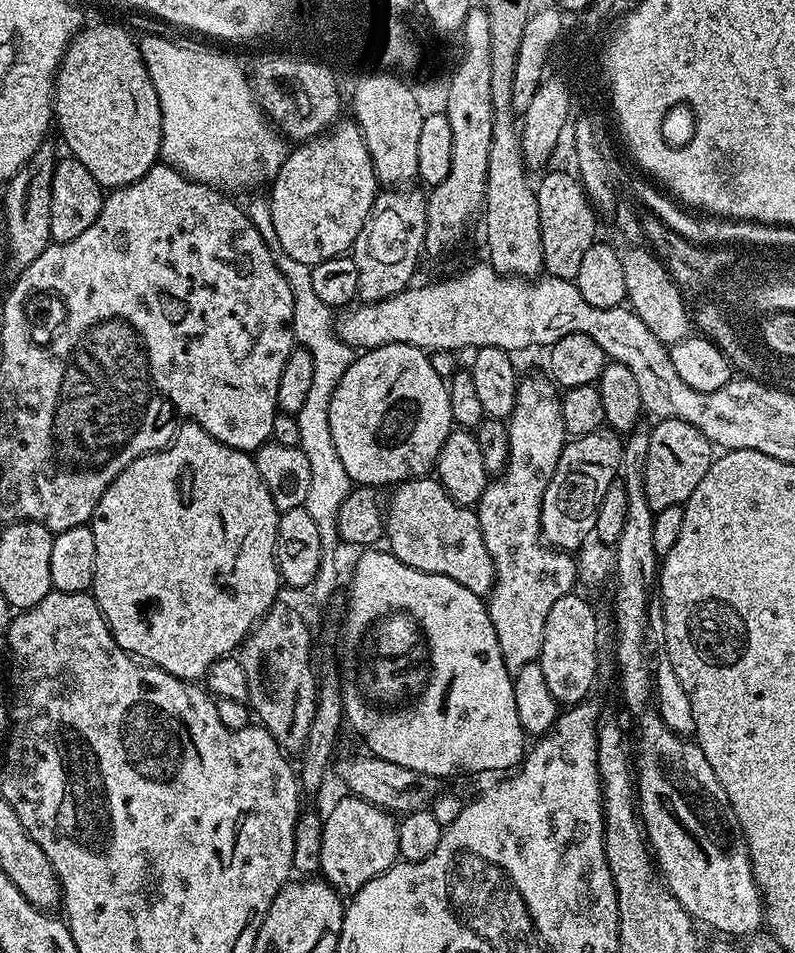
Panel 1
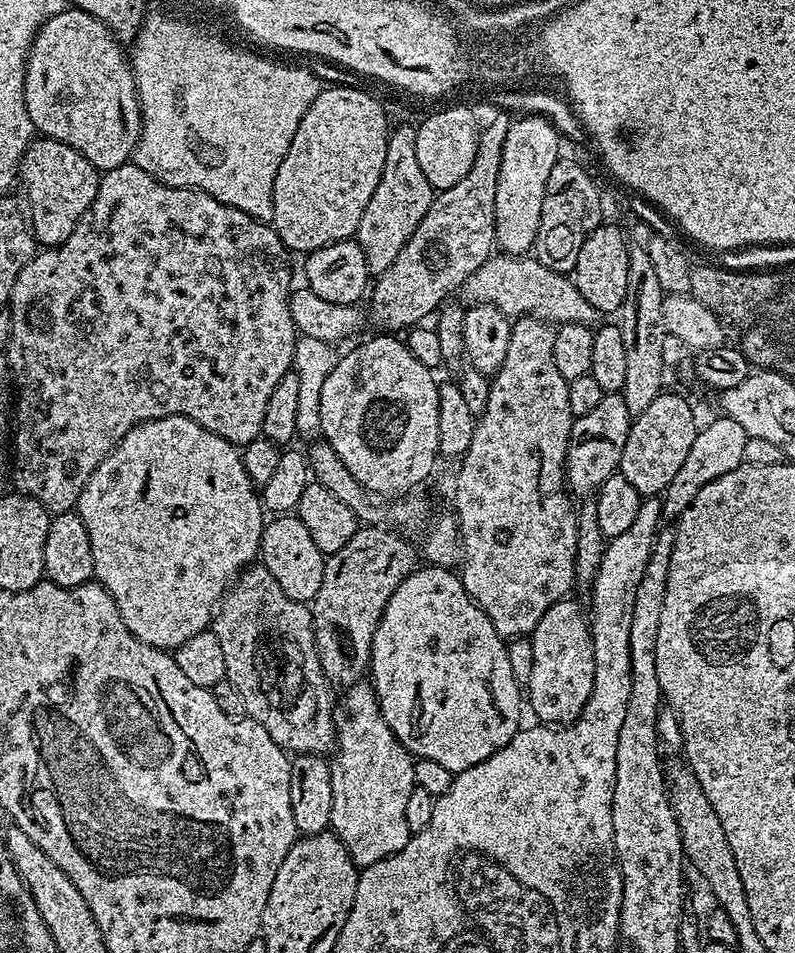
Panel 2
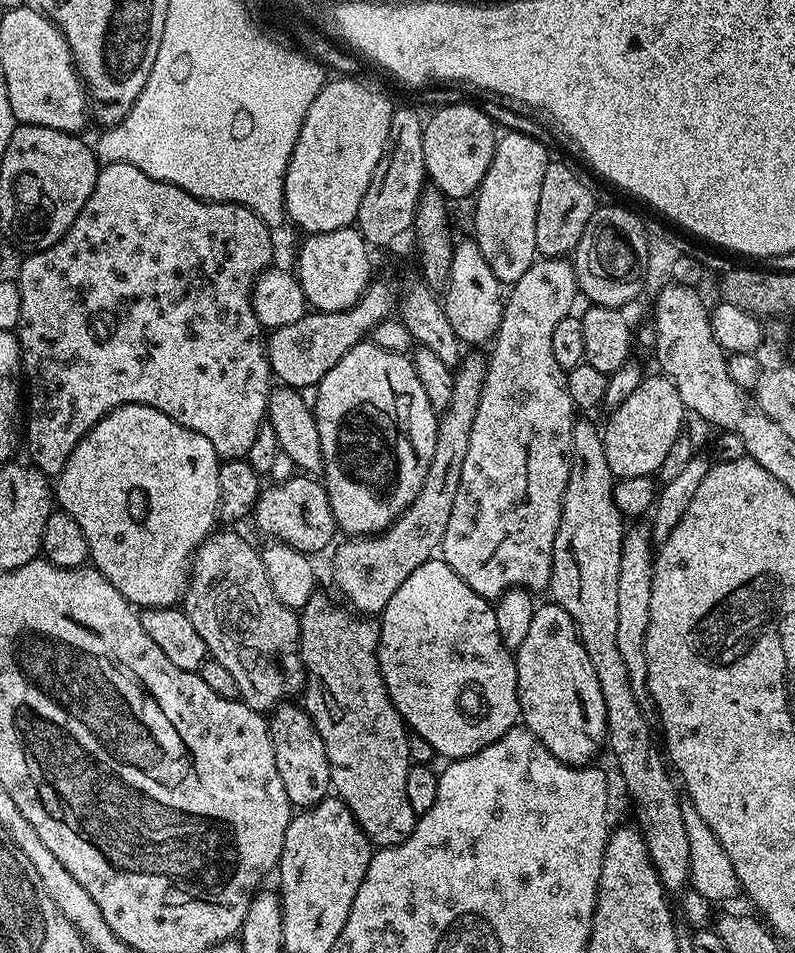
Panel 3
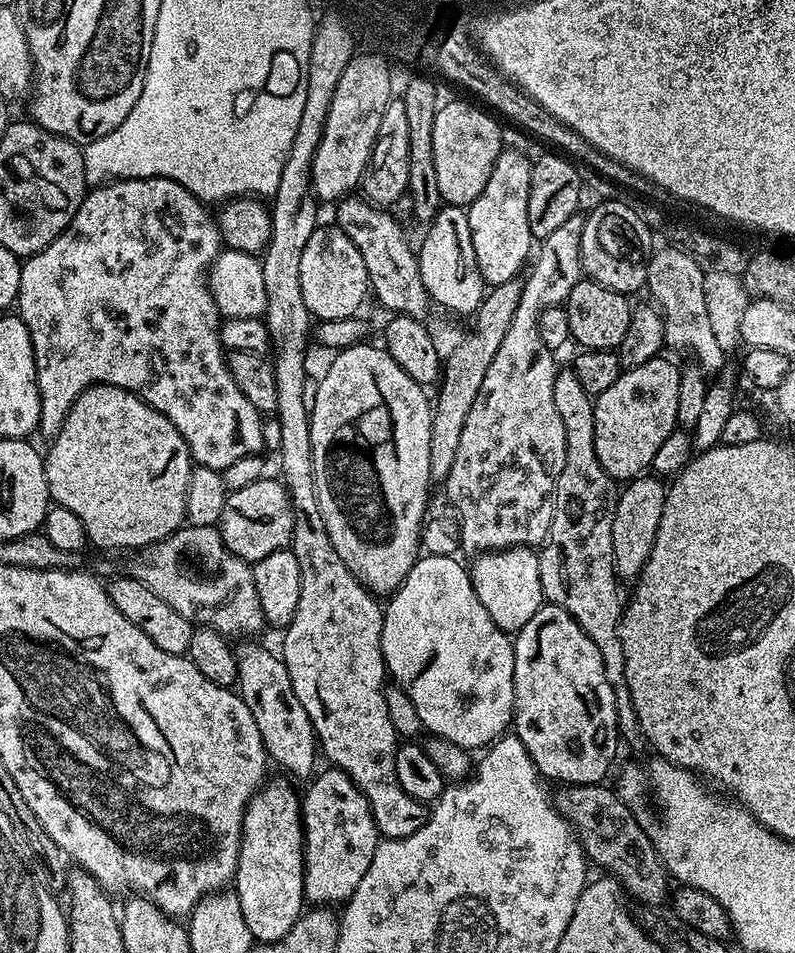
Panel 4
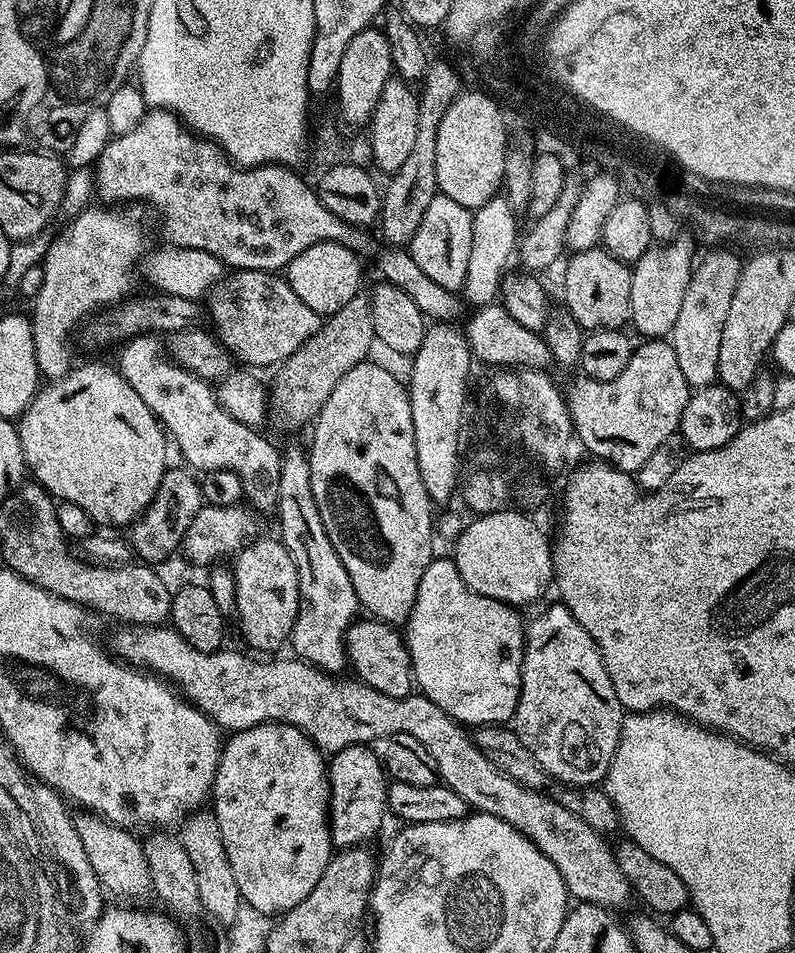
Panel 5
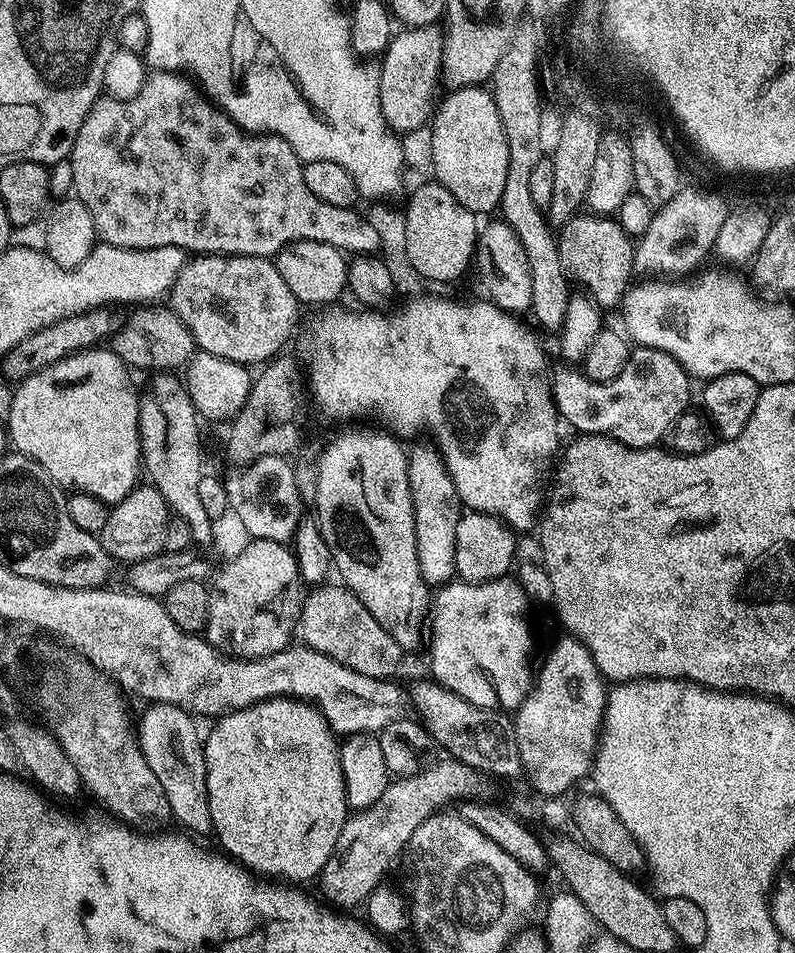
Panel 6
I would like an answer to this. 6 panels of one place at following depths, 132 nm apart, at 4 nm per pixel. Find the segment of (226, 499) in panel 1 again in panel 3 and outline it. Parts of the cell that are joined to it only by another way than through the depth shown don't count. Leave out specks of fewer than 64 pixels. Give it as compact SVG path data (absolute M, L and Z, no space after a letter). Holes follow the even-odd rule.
M124 404L112 412L108 412L98 423L78 442L78 446L70 454L70 458L60 475L54 480L54 500L59 511L70 514L78 526L82 526L82 534L86 534L88 543L88 555L91 567L97 568L105 578L128 599L128 603L137 609L145 608L171 608L179 605L184 598L184 592L188 588L188 577L192 567L192 558L196 555L200 543L212 535L218 524L220 515L220 483L218 474L221 466L220 455L214 450L210 438L202 438L194 430L174 422L166 414L162 414L157 408L151 408L145 404Z

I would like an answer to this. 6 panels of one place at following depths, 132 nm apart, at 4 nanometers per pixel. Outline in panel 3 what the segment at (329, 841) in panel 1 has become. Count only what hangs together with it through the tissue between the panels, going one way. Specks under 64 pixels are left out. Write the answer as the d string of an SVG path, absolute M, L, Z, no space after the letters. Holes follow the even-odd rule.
M313 594L299 613L300 653L306 677L302 707L308 712L322 742L325 743L331 791L339 796L342 802L346 802L350 814L354 814L358 826L373 845L389 848L401 844L410 835L418 814L410 806L410 798L406 798L408 768L396 760L376 760L376 744L407 745L410 732L388 696L386 682L382 678L379 623L349 610L343 603L335 604L330 597L320 595Z

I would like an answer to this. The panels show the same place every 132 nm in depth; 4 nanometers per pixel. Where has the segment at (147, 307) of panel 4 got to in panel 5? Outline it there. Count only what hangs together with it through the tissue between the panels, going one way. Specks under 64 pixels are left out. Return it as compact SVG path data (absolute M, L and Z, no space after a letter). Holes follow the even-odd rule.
M135 203L99 207L89 206L71 217L68 236L53 239L48 245L48 253L44 255L44 277L32 304L30 319L36 365L41 377L48 382L72 371L72 340L74 344L78 325L93 315L98 306L119 304L126 294L133 291L131 288L136 284L136 276L132 271L149 251L144 216ZM152 334L129 340L119 349L118 371L130 386L134 386L134 390L138 390L138 398L146 402L165 433L174 441L175 451L177 448L193 469L200 468L201 473L223 468L234 470L234 474L242 478L244 500L257 513L275 513L281 449L276 449L266 437L259 436L260 432L255 427L244 425L232 417L216 400L213 385L175 364L166 355L165 345L156 340L159 339Z

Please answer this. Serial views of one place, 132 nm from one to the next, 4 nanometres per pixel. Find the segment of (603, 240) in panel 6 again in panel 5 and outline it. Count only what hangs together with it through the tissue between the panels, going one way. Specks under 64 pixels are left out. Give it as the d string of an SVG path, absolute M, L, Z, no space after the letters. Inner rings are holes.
M602 246L572 252L567 260L568 265L564 268L562 304L572 315L574 322L578 322L578 326L583 328L585 333L607 328L623 329L632 315L630 310L631 267L613 258Z

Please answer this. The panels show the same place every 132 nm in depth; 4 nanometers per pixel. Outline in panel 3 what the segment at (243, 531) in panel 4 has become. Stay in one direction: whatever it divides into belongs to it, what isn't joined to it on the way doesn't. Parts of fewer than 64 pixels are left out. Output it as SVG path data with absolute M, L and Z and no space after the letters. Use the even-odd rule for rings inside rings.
M295 474L284 483L273 483L269 487L261 491L251 514L262 535L272 536L268 538L309 554L322 551L328 543L331 545L337 539L338 529L330 510L328 491L319 479L308 474Z

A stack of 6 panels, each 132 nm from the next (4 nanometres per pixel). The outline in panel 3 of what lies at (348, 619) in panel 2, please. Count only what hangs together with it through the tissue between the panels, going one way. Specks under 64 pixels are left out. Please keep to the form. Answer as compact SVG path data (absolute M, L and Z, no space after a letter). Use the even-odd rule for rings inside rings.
M465 355L456 365L452 373L454 395L450 398L448 409L439 413L434 458L422 482L422 490L418 490L414 502L410 502L407 510L383 532L348 538L343 541L345 544L335 545L337 548L332 556L332 580L336 583L337 590L344 595L343 603L351 611L368 618L383 613L390 598L394 598L394 590L398 590L398 586L402 586L402 582L406 582L406 578L410 578L410 574L414 574L418 566L440 552L440 543L450 526L458 482L462 482L462 462L466 462L470 430L474 430L474 414L478 414L478 402L487 369L488 361L483 355Z

